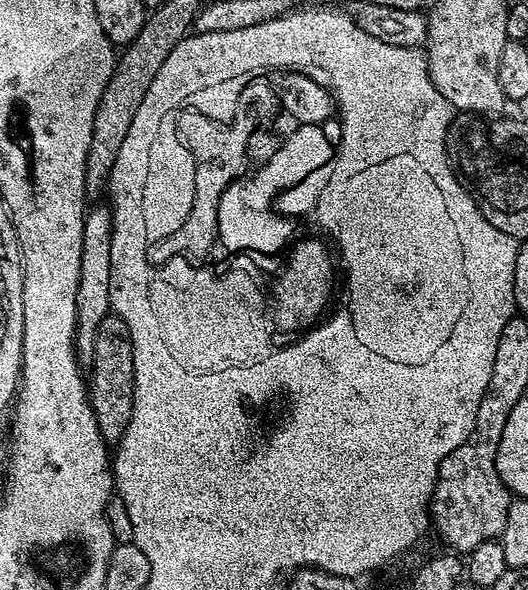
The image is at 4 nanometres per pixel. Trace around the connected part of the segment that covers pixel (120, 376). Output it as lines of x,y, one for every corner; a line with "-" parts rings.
108,314
99,321
99,329
95,329
95,345
93,346
93,379
91,375
91,402
97,424
106,444
113,445
120,440
127,429
129,419
133,416
133,346
131,345
131,332
118,315

